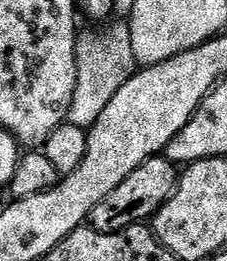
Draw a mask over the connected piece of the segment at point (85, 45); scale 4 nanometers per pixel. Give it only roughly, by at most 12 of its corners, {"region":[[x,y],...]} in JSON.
{"region":[[129,24],[83,32],[69,124],[90,130],[139,68]]}

